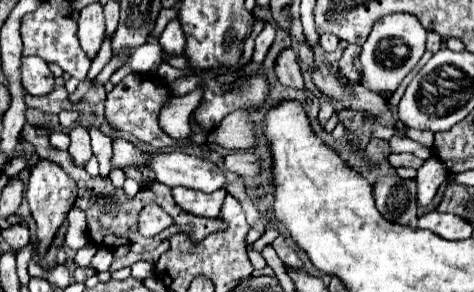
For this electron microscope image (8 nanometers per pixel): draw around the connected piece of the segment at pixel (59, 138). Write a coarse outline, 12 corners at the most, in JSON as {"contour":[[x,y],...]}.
{"contour":[[52,132],[50,144],[68,150],[70,138],[64,132]]}

